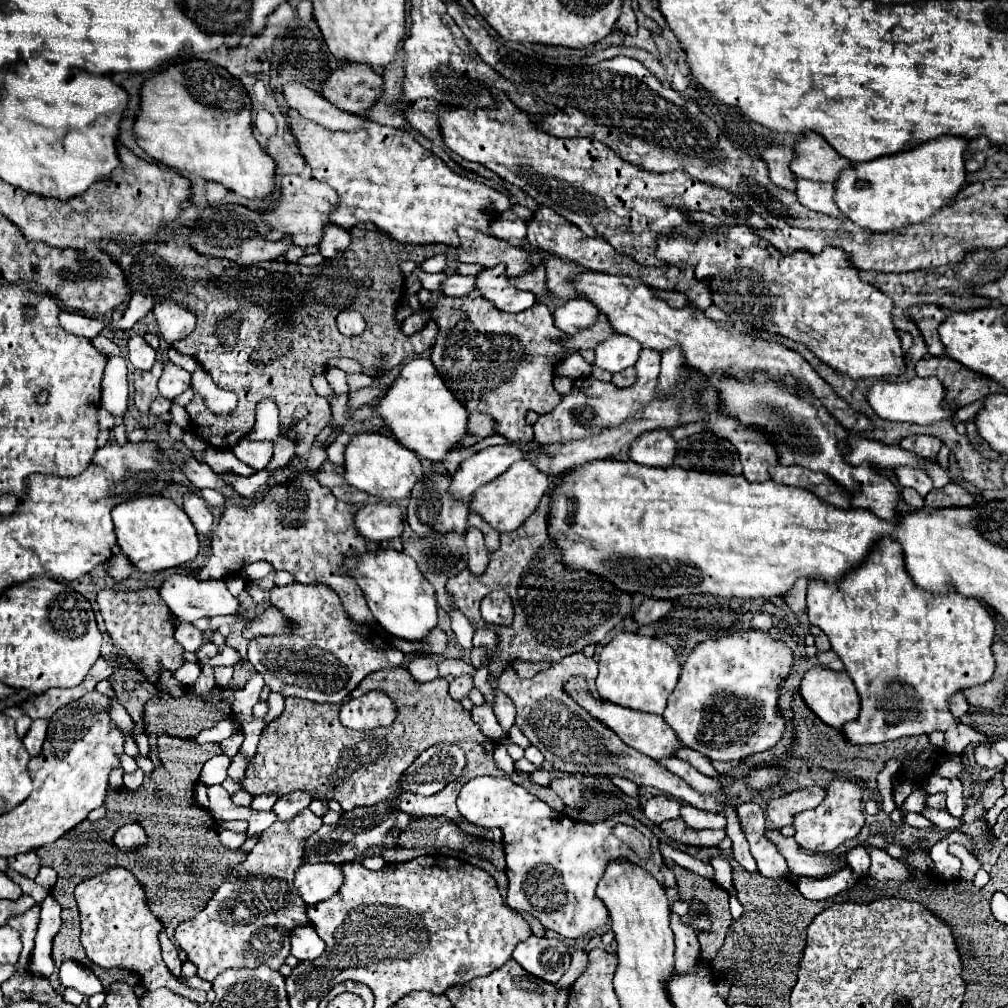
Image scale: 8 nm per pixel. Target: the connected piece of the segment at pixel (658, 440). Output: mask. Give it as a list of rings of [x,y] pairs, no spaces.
[[[652,430],[644,432],[628,450],[628,456],[644,466],[672,466],[674,458],[674,440],[668,430]]]

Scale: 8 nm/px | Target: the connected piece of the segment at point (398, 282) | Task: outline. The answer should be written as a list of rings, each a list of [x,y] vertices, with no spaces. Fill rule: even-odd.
[[[372,222],[356,224],[354,228],[350,228],[350,234],[352,234],[352,244],[344,254],[330,258],[314,268],[302,264],[288,264],[280,260],[240,266],[232,260],[200,256],[188,242],[188,238],[192,236],[190,228],[180,228],[174,236],[166,236],[160,238],[158,242],[148,244],[146,250],[148,284],[128,284],[130,294],[140,292],[144,296],[152,296],[156,302],[172,300],[188,308],[198,318],[196,328],[188,338],[176,342],[174,348],[180,350],[182,354],[194,356],[220,388],[232,390],[240,396],[238,408],[226,416],[212,416],[210,410],[204,406],[204,402],[190,402],[186,406],[192,422],[198,426],[192,430],[198,436],[202,436],[208,444],[222,450],[231,449],[237,444],[236,441],[253,429],[256,422],[256,402],[260,402],[264,396],[272,396],[280,410],[296,410],[300,404],[308,408],[306,418],[302,418],[298,424],[292,424],[292,418],[288,424],[284,424],[284,428],[288,428],[288,436],[296,440],[296,454],[306,456],[318,432],[324,426],[328,426],[332,420],[332,412],[326,404],[326,398],[318,396],[316,390],[312,388],[312,376],[324,374],[330,358],[346,356],[354,359],[361,364],[363,373],[375,377],[380,368],[380,360],[383,361],[383,369],[389,371],[405,358],[418,356],[424,350],[428,350],[428,328],[436,326],[434,322],[428,322],[420,332],[406,336],[402,332],[402,322],[394,318],[396,308],[402,304],[404,298],[404,274],[400,270],[400,262],[428,260],[428,246],[412,246],[392,240],[386,232],[378,232],[378,228]],[[366,276],[372,278],[370,286],[362,286],[362,280]],[[350,308],[356,308],[366,322],[363,333],[352,338],[342,336],[336,326],[336,316],[342,310],[350,310]]]

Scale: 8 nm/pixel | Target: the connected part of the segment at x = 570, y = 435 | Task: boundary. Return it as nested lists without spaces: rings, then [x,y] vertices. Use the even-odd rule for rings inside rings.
[[[642,348],[640,358],[636,362],[636,382],[628,388],[618,388],[614,384],[600,382],[592,376],[578,378],[572,384],[572,392],[564,396],[564,400],[544,416],[538,416],[534,428],[534,438],[542,444],[564,444],[572,440],[582,440],[588,436],[600,434],[608,426],[620,426],[624,420],[632,420],[638,412],[642,412],[656,396],[658,388],[658,376],[660,376],[660,352]]]

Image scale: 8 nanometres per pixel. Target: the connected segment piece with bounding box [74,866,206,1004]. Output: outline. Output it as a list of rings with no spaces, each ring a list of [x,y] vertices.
[[[118,866],[108,868],[102,874],[80,882],[74,890],[74,896],[78,902],[80,922],[82,922],[82,946],[86,950],[86,956],[96,966],[104,970],[122,968],[138,974],[140,984],[144,986],[146,992],[164,986],[188,1000],[196,1000],[196,1004],[206,1002],[206,992],[188,988],[180,978],[172,976],[172,972],[164,964],[160,942],[158,942],[162,924],[152,914],[146,900],[146,892],[130,870]]]

